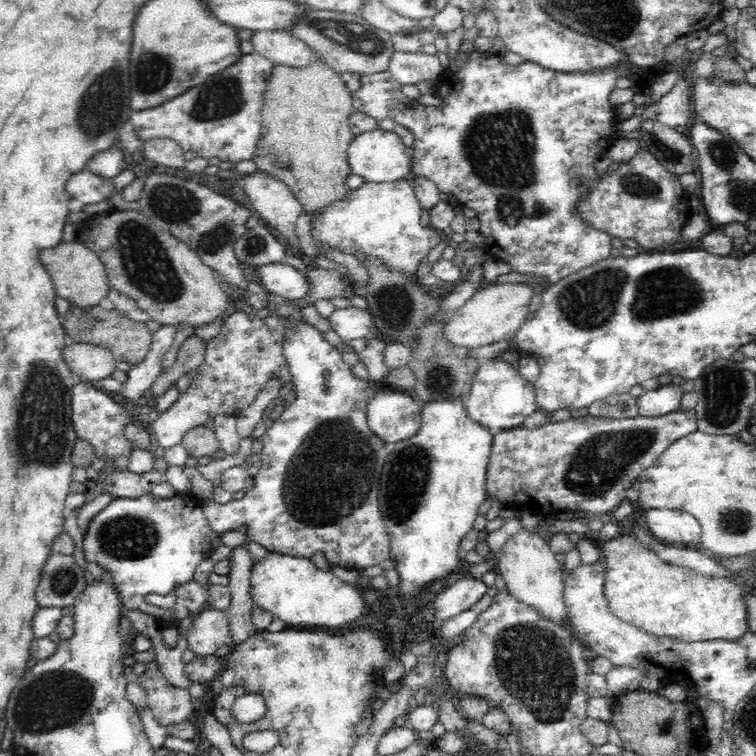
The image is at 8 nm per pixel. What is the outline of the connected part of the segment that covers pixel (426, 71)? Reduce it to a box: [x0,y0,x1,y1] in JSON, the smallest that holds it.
[388,50,445,85]

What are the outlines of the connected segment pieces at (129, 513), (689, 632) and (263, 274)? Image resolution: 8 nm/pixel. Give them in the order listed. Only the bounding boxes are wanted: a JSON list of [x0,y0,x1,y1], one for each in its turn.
[[83,492,218,628],[600,534,749,642],[259,262,311,300]]

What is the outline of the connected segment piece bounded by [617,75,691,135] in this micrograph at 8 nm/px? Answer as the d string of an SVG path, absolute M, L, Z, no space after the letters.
M683 75L678 77L675 86L655 103L646 104L634 116L618 124L617 131L628 133L638 129L647 119L658 120L666 126L684 126L690 120L690 82Z

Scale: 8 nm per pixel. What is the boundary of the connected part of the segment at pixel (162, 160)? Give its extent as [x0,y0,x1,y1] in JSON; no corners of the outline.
[140,138,187,168]

